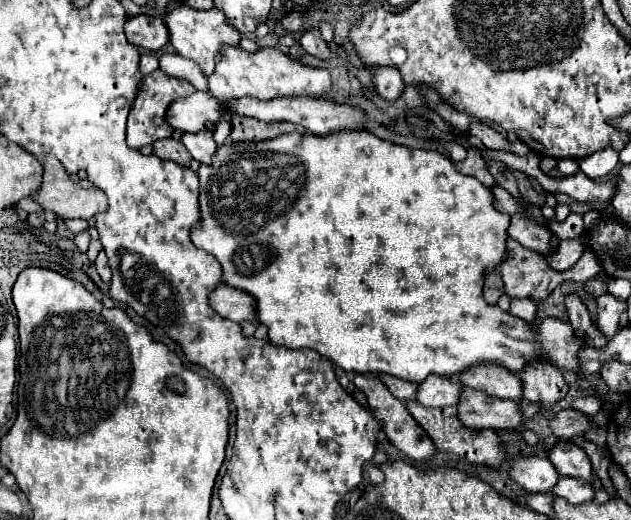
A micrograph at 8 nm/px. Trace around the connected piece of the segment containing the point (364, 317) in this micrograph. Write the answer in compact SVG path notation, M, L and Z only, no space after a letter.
M341 129L329 131L329 135L313 135L305 133L285 133L265 141L227 141L217 147L211 165L201 165L199 171L199 221L191 229L191 241L195 247L201 247L215 255L215 259L223 267L223 283L229 287L241 289L255 299L257 321L267 327L269 343L287 347L287 349L315 349L321 357L329 359L343 371L355 373L387 373L407 381L425 381L427 375L435 373L441 377L459 375L461 371L477 365L477 363L499 363L509 371L521 371L525 363L531 359L549 359L557 367L565 371L579 373L577 367L577 351L585 345L579 339L567 321L545 319L535 327L535 335L531 333L531 325L523 319L513 317L501 309L487 309L487 301L483 299L483 279L485 273L495 269L501 259L505 259L505 241L509 215L499 213L493 207L493 195L487 187L483 187L475 177L457 173L449 159L439 155L437 151L423 149L407 149L401 145L393 145L375 137L369 131L359 129Z

